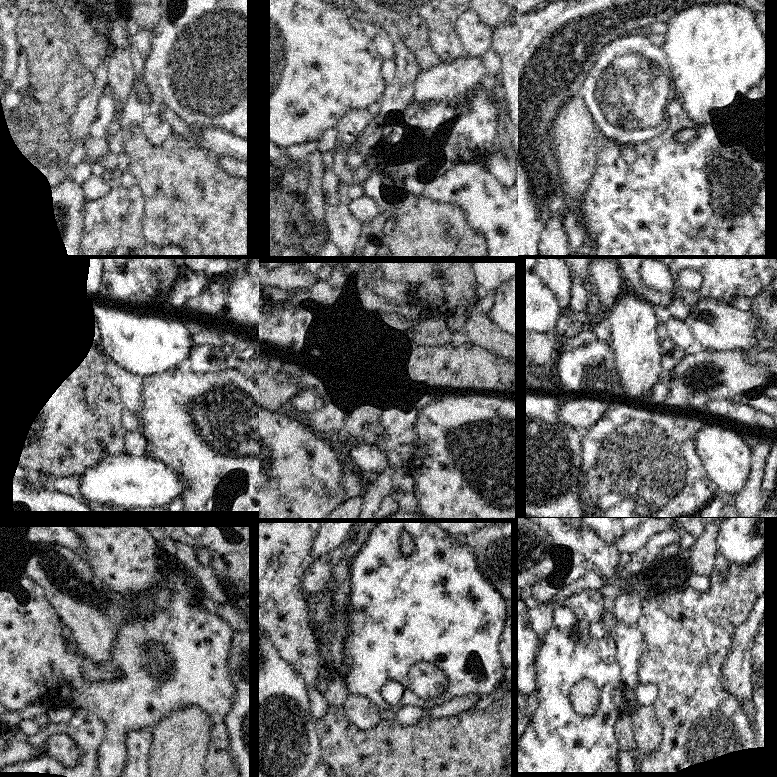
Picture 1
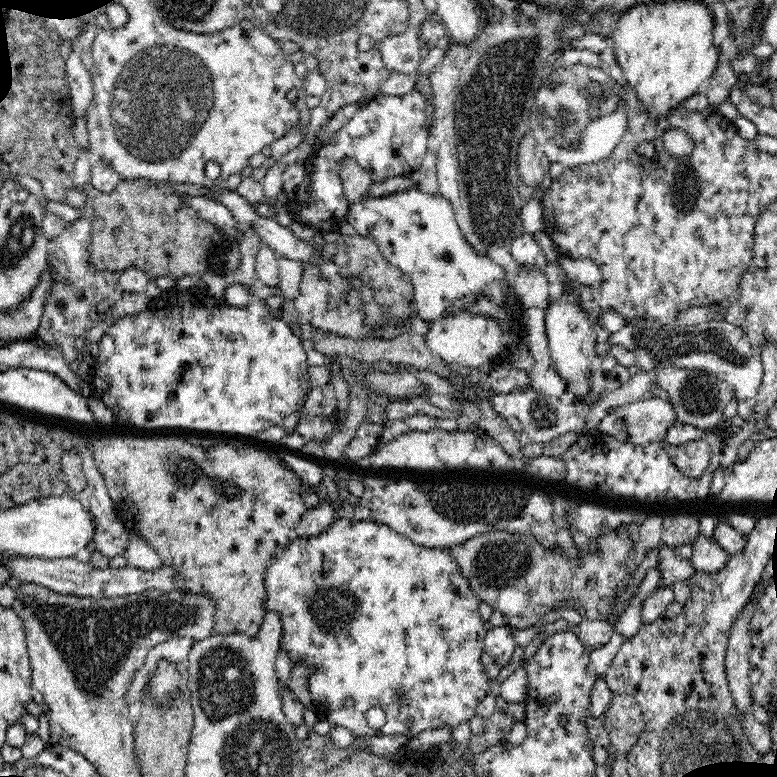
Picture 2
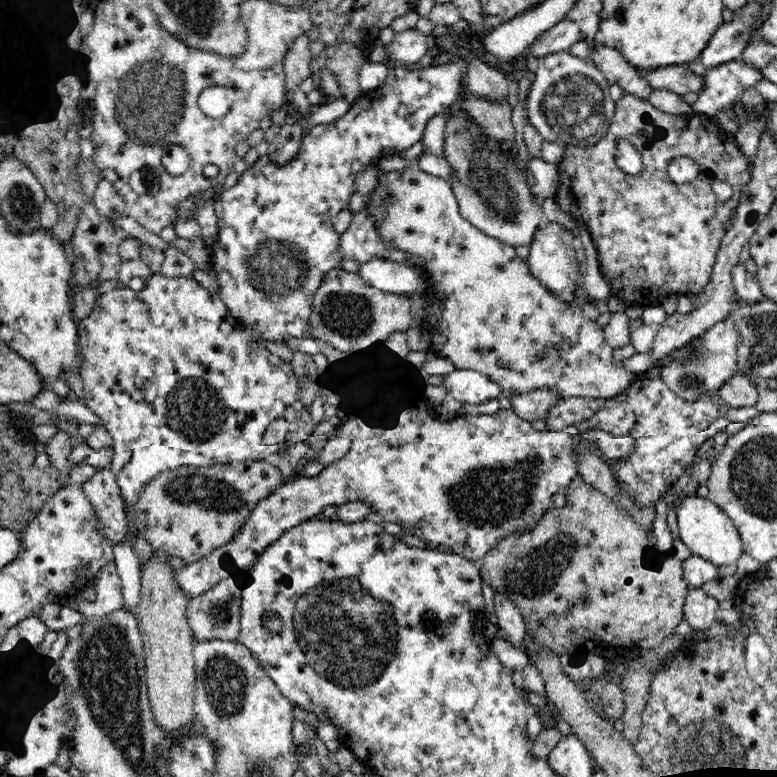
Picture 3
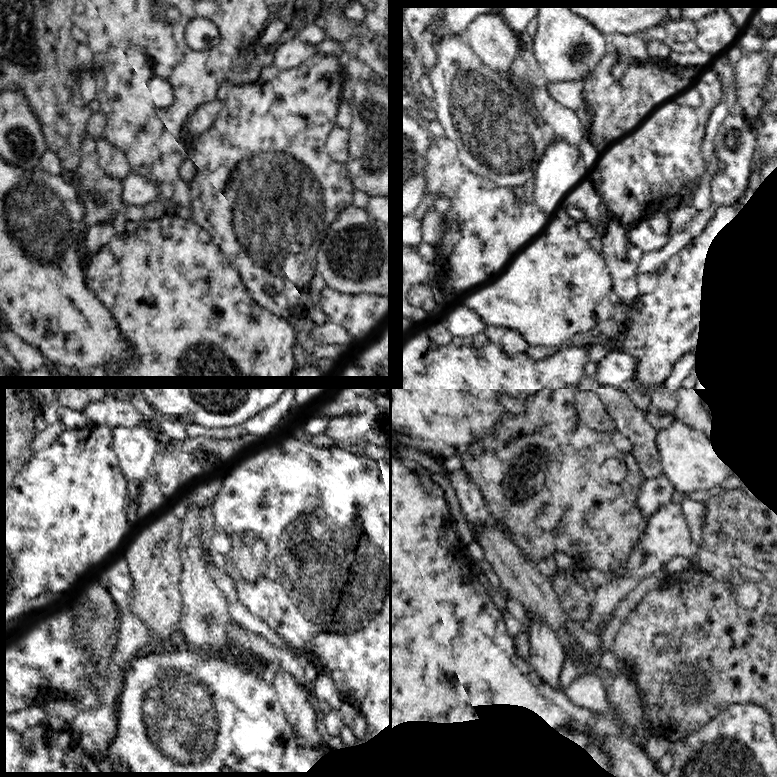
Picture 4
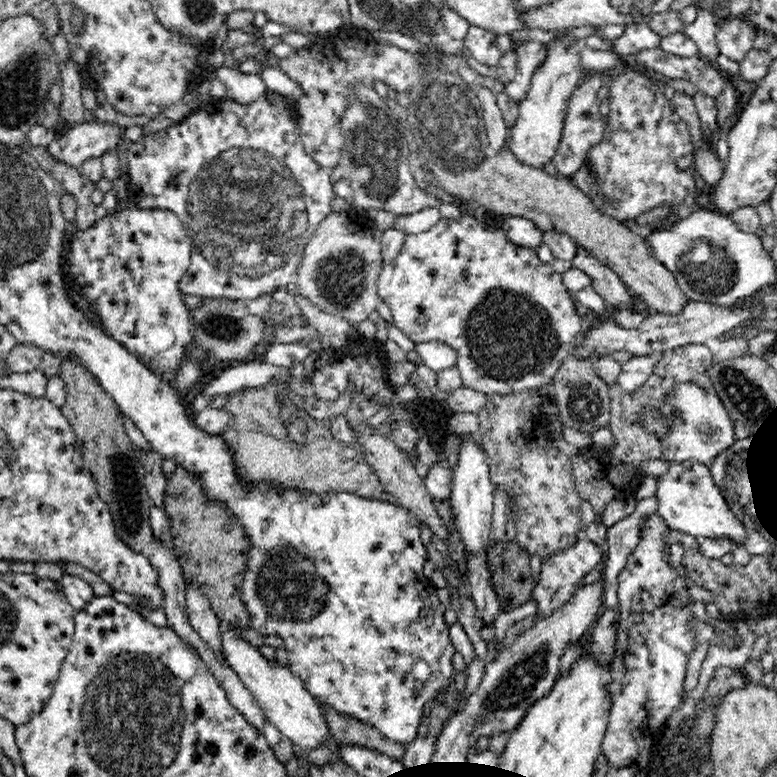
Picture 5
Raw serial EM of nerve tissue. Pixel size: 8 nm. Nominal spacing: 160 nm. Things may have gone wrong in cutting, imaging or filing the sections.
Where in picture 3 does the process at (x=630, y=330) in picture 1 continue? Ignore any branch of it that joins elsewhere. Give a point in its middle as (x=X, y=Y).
(x=552, y=259)

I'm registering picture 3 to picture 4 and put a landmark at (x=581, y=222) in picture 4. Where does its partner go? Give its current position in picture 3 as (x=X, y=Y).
(x=588, y=297)

